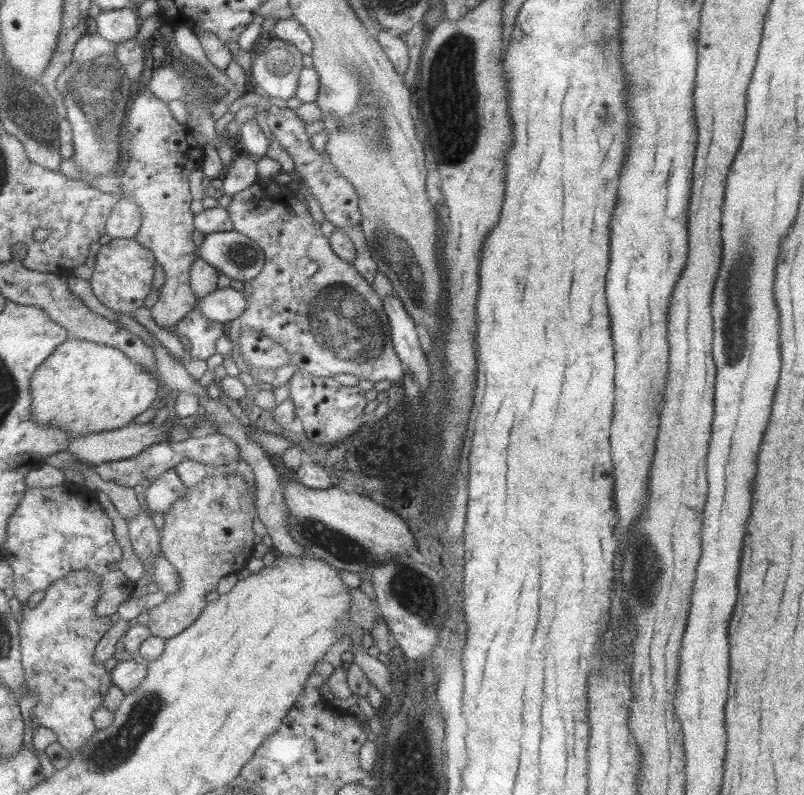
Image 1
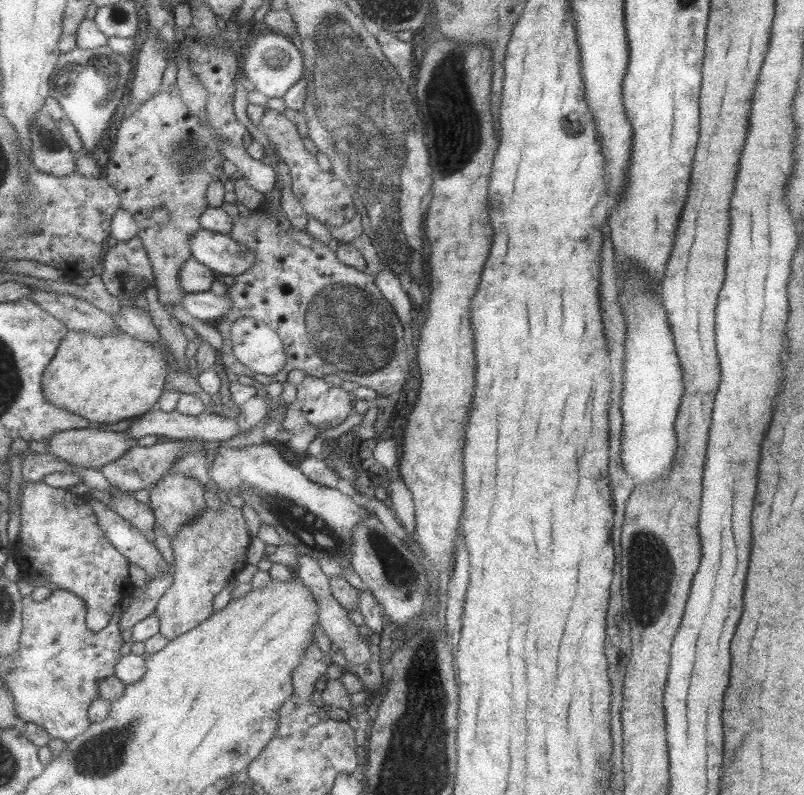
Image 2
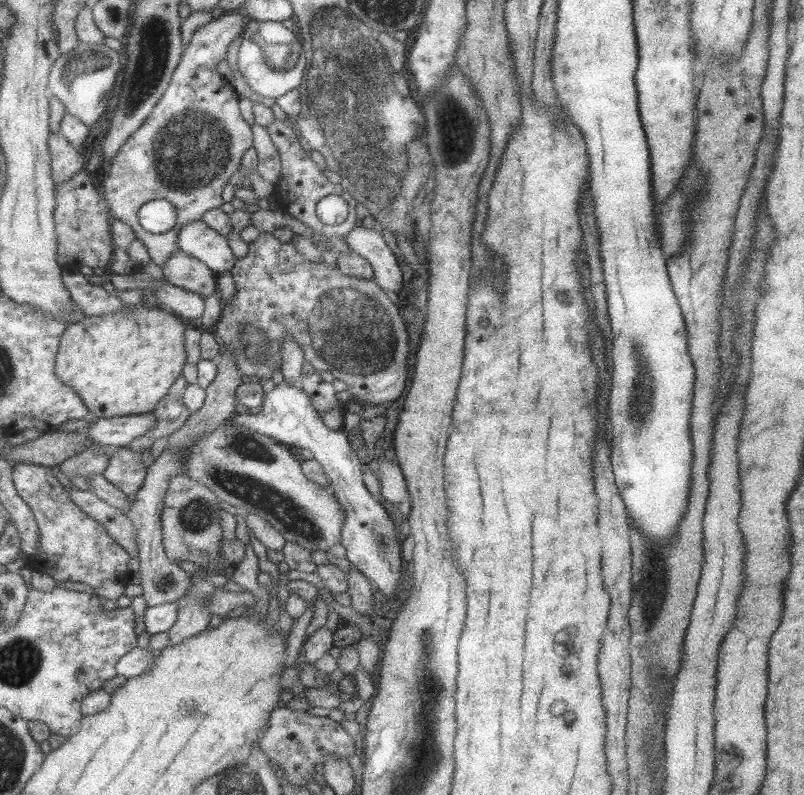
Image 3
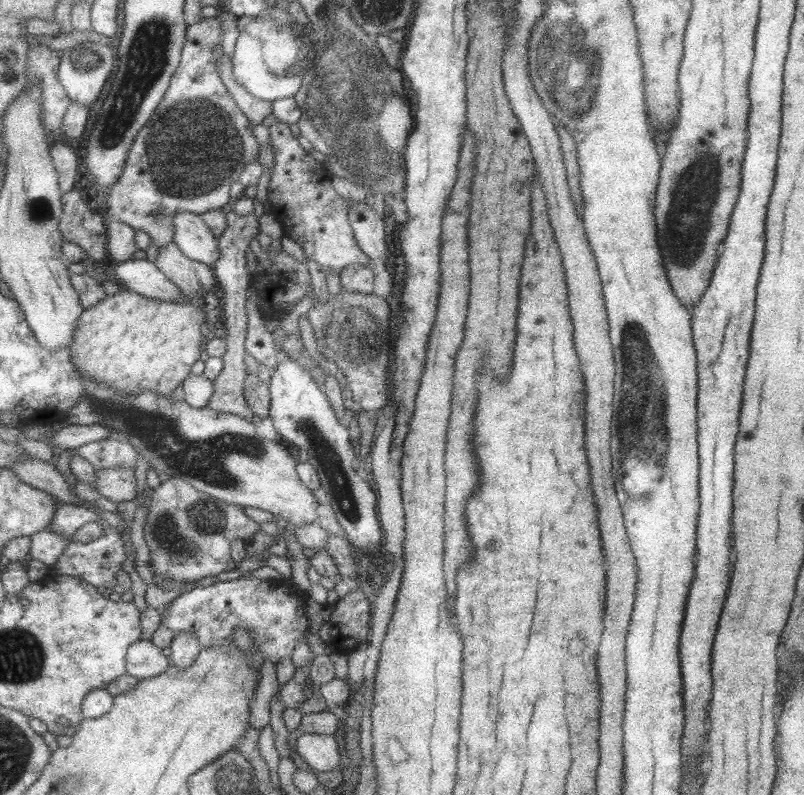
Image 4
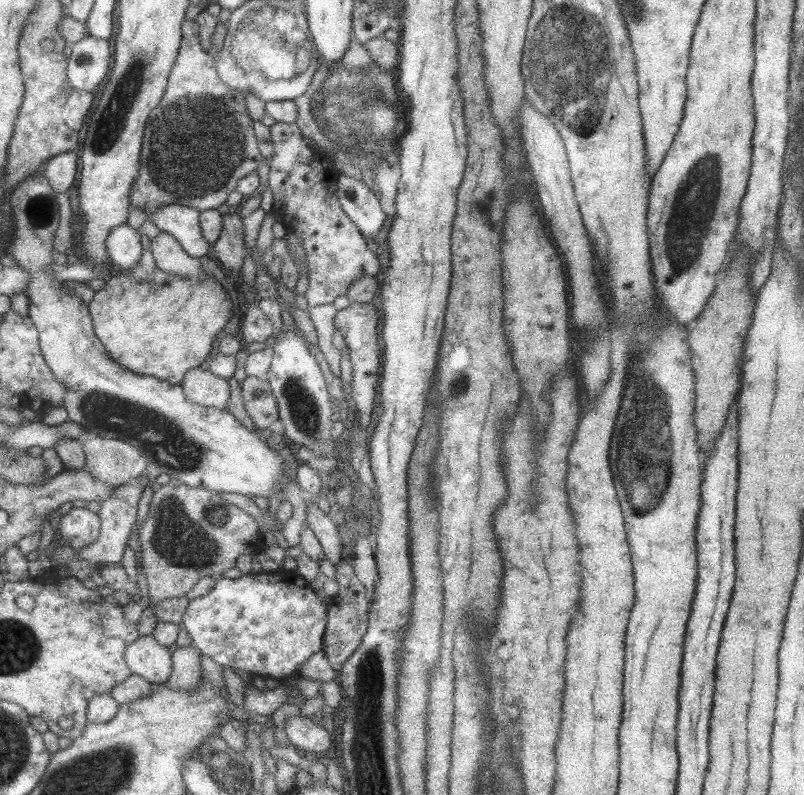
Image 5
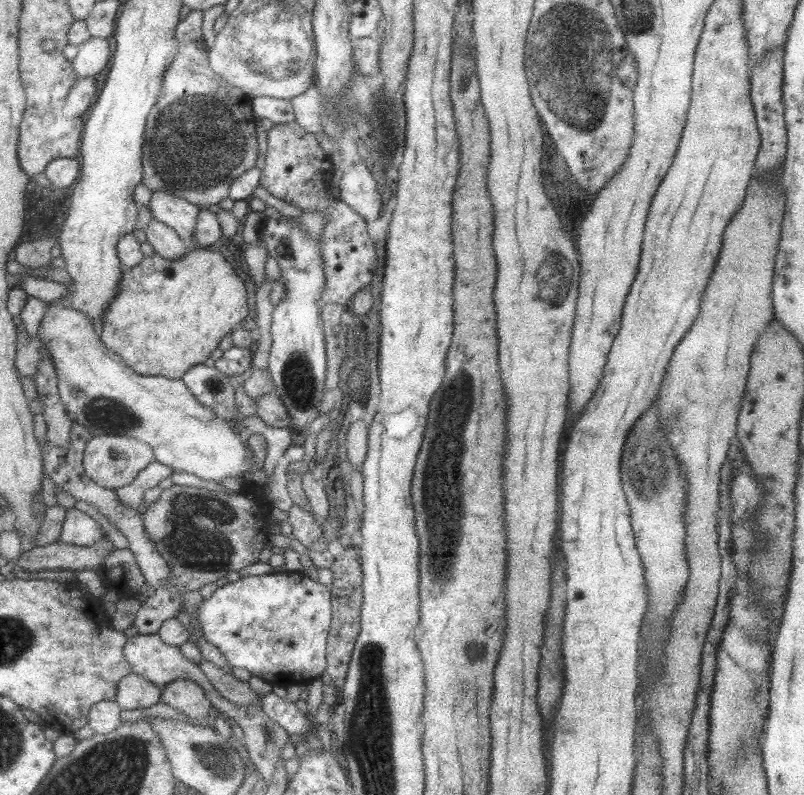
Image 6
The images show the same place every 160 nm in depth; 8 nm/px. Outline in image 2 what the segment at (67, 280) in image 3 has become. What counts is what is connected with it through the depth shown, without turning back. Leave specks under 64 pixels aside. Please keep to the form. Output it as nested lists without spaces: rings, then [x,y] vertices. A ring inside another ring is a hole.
[[[123,307],[112,316],[119,330],[127,333],[135,340],[146,342],[147,344],[156,344],[162,342],[160,334],[154,327],[148,312],[145,309],[137,307]]]

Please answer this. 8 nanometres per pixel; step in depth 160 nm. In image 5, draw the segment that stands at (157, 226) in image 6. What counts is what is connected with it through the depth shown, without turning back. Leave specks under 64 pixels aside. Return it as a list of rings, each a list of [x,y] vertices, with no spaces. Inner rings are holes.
[[[159,232],[150,242],[149,250],[159,271],[187,278],[201,276],[201,262],[183,252],[173,236]]]

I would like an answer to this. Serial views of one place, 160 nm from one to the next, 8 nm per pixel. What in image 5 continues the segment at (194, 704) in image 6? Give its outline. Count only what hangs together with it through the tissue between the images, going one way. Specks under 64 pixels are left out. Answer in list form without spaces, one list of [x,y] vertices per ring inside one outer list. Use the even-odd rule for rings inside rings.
[[[193,645],[177,647],[170,654],[171,672],[164,683],[171,690],[192,691],[200,683],[200,652]]]

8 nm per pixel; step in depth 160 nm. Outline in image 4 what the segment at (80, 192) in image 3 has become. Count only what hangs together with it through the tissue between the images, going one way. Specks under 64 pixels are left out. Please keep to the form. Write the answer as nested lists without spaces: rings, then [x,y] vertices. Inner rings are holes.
[[[78,188],[64,192],[62,196],[63,216],[59,220],[59,233],[63,234],[63,242],[72,242],[87,255],[87,258],[93,261],[101,261],[105,258],[106,230],[104,219],[99,213],[89,209],[85,200],[79,195]]]

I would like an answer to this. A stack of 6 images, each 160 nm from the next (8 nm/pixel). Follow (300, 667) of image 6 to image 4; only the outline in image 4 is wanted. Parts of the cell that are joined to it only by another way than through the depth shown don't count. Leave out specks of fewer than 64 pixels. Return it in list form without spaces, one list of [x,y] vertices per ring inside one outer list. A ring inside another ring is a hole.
[[[240,576],[233,580],[217,581],[209,586],[197,586],[179,594],[160,614],[160,625],[177,632],[191,631],[202,647],[209,648],[231,643],[233,628],[245,628],[252,642],[253,638],[257,642],[257,648],[262,652],[263,659],[272,658],[276,664],[279,658],[290,655],[299,641],[305,641],[310,627],[310,621],[305,615],[305,598],[305,594],[298,587],[295,587],[291,581],[285,581],[283,577],[279,580],[260,580],[255,577]]]

